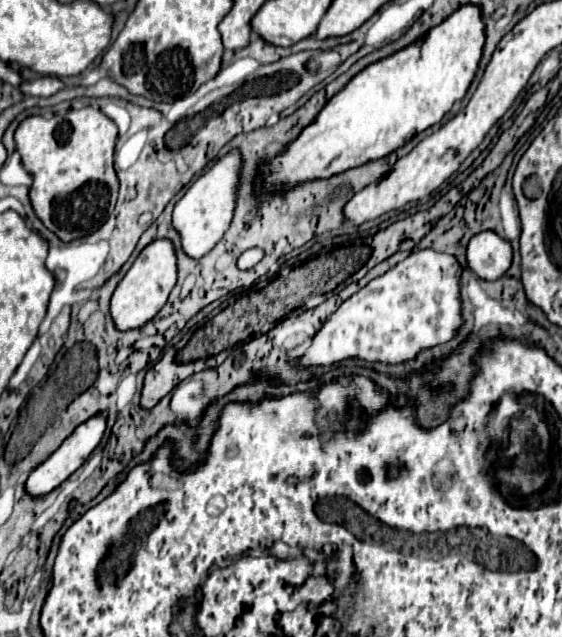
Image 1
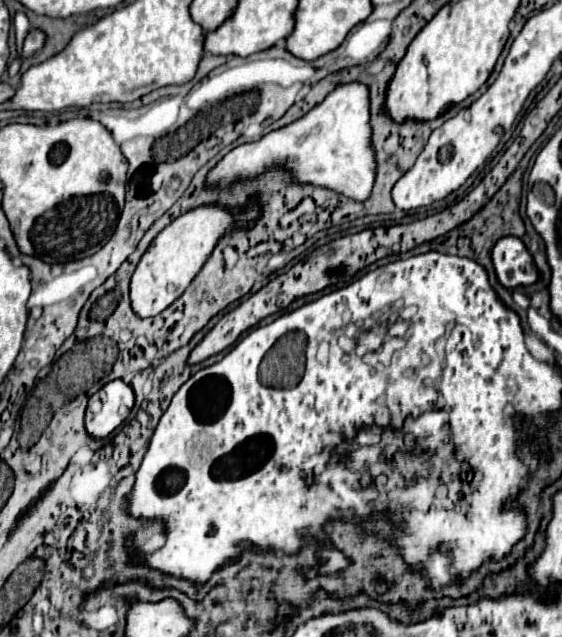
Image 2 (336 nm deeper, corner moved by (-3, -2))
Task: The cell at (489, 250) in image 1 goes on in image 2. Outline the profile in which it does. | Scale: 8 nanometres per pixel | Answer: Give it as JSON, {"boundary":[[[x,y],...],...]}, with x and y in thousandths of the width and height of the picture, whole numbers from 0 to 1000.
{"boundary":[[[899,370],[888,377],[874,396],[874,405],[884,436],[899,452],[941,449],[959,436],[945,399],[920,370]]]}

